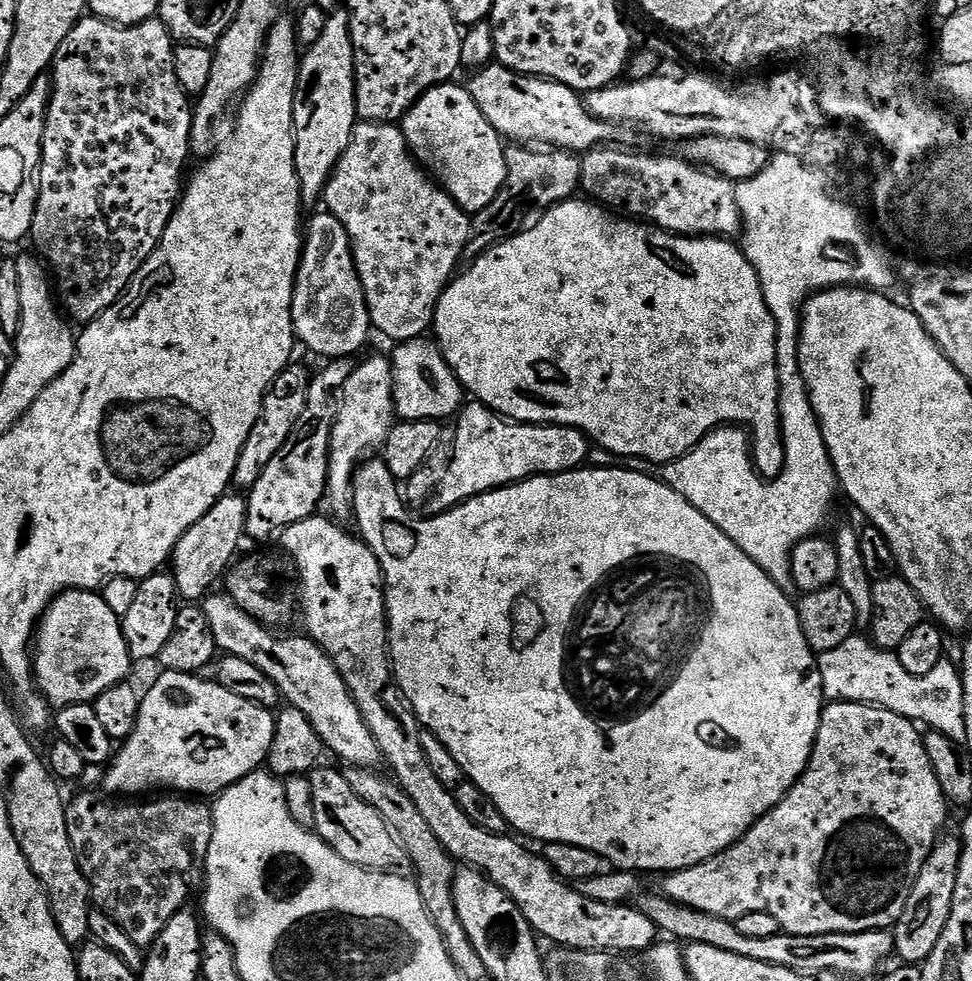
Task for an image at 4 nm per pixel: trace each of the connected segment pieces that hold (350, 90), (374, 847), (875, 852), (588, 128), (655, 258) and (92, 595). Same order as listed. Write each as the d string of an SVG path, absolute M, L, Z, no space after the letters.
M339 8L329 15L318 42L305 51L295 88L294 162L300 183L300 198L305 205L321 203L324 187L350 146L357 123L351 16L347 9Z
M317 767L310 776L314 796L314 822L316 823L314 831L316 835L329 844L338 855L346 858L346 862L350 862L354 866L366 868L370 872L392 872L399 869L396 867L400 863L403 865L406 860L404 849L392 835L384 819L380 817L378 810L366 806L366 802L362 802L362 798L358 798L358 794L354 794L354 790L350 790L350 782L343 771L335 772L332 768L324 767Z
M828 702L820 711L820 725L812 747L812 756L796 785L734 846L722 850L722 854L714 854L714 858L706 858L706 862L698 862L698 866L684 868L680 872L667 873L663 877L664 889L662 892L664 896L682 906L688 906L706 914L714 914L718 918L726 918L733 922L742 918L742 914L765 912L778 921L781 933L790 936L888 930L895 925L897 918L902 914L902 910L906 906L908 890L916 881L916 875L920 873L920 868L926 862L930 850L941 835L940 827L947 822L948 811L950 811L950 805L942 794L942 786L938 782L938 778L934 778L930 758L926 758L921 729L913 721L881 708L875 703Z
M499 62L485 64L483 68L471 73L472 81L466 84L469 94L474 98L478 110L494 126L496 133L508 142L523 142L525 145L551 146L564 148L567 152L587 154L593 148L607 145L618 132L617 125L599 120L587 109L581 93L568 88L557 80L545 80L543 76L523 76L521 72L510 70Z
M584 198L564 200L561 204L552 207L538 222L538 226L534 226L529 232L520 232L509 240L504 240L500 244L495 244L492 248L487 248L477 260L471 261L464 273L461 271L449 283L440 295L440 301L436 304L436 315L434 317L434 333L436 332L436 336L434 335L434 340L435 343L439 344L444 360L452 367L453 374L460 379L460 387L464 389L465 393L509 421L537 426L577 428L579 432L583 432L588 437L596 448L604 448L622 458L642 460L649 465L657 464L657 466L666 465L672 460L677 460L679 456L686 455L702 437L713 432L716 428L739 426L750 433L750 447L754 457L755 471L767 481L776 480L780 476L781 469L784 468L784 437L780 431L780 383L778 382L778 366L776 365L776 323L766 306L766 298L762 294L762 286L758 282L758 274L754 270L754 266L745 258L743 251L737 245L735 248L732 243L731 239L718 236L675 236L674 233L665 232L663 228L655 227L647 222L637 222L635 219L613 214L609 209Z
M92 590L62 592L49 604L38 621L34 637L34 684L49 705L62 709L67 704L86 704L95 701L110 686L129 679L128 671L134 667L134 661L128 653L120 621L121 617L106 606L103 595Z

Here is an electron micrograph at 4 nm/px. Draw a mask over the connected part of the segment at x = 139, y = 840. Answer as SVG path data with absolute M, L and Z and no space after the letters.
M76 796L65 807L66 814L66 834L70 834L70 846L74 846L74 858L82 870L82 874L88 883L88 889L92 895L92 903L97 909L103 911L120 927L141 950L146 950L158 938L162 926L174 918L176 912L185 907L188 895L192 892L192 887L196 884L196 879L201 879L204 868L204 858L208 855L208 847L212 841L212 809L207 803L196 798L172 798L176 800L152 800L149 804L136 804L140 802L121 802L116 798L104 798L99 800L96 796Z

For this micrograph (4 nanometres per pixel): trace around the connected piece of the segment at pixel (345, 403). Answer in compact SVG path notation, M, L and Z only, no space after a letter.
M387 355L372 356L364 361L361 359L342 390L340 409L328 443L326 504L332 507L333 517L352 516L352 476L358 465L375 453L372 452L375 448L376 451L383 449L396 419L396 407L392 397L391 359Z

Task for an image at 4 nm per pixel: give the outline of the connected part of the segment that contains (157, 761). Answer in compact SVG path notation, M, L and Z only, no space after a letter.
M161 671L159 675L149 686L148 693L143 693L134 730L119 745L107 765L104 788L108 792L105 793L120 798L136 798L139 792L146 791L151 784L157 784L160 788L173 788L176 794L212 798L257 771L267 761L276 721L269 709L246 698L238 698L238 694L230 694L230 690L212 678L200 680L204 678L190 672Z

